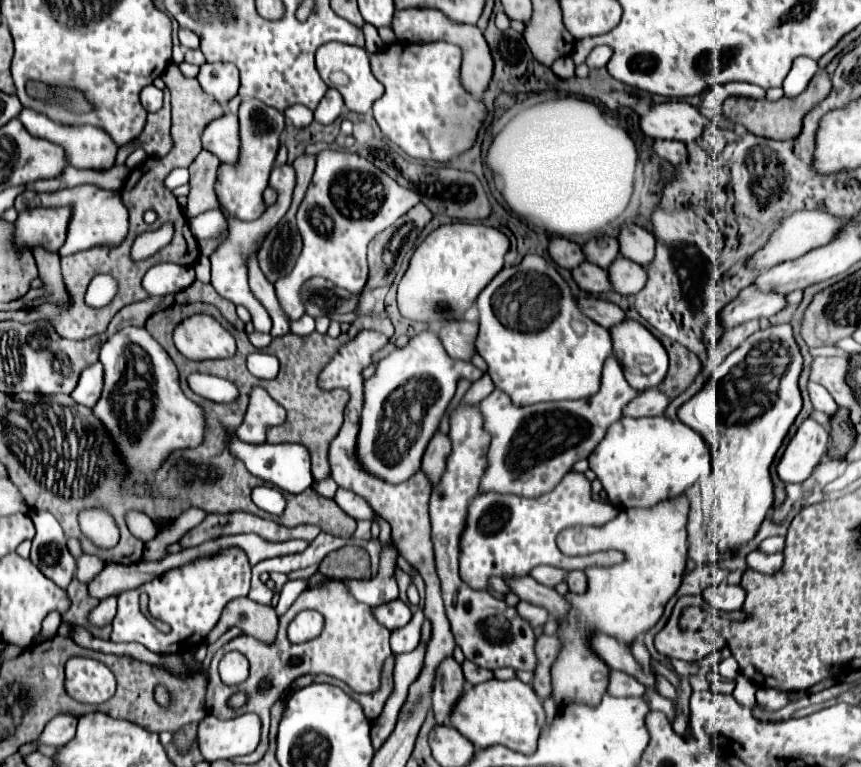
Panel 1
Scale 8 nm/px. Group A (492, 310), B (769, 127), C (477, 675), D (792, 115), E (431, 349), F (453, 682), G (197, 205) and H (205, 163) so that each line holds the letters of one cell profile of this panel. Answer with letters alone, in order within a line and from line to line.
A
B D
C
E
F
G H

